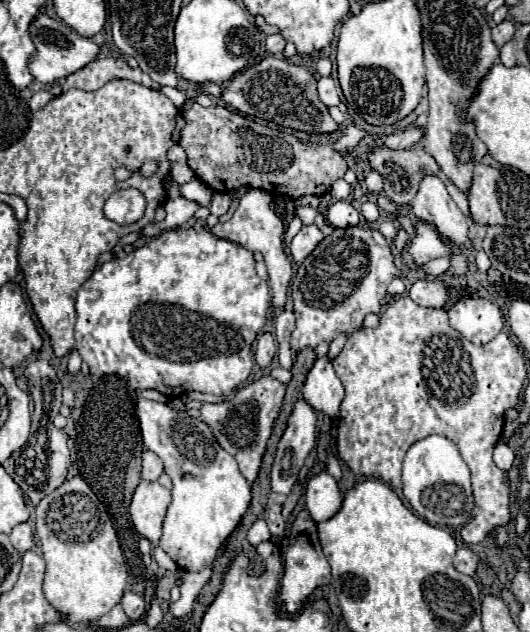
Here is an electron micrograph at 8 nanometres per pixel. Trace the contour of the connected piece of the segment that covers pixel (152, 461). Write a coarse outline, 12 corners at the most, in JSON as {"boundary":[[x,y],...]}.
{"boundary":[[142,452],[142,478],[158,480],[164,472],[154,452]]}

